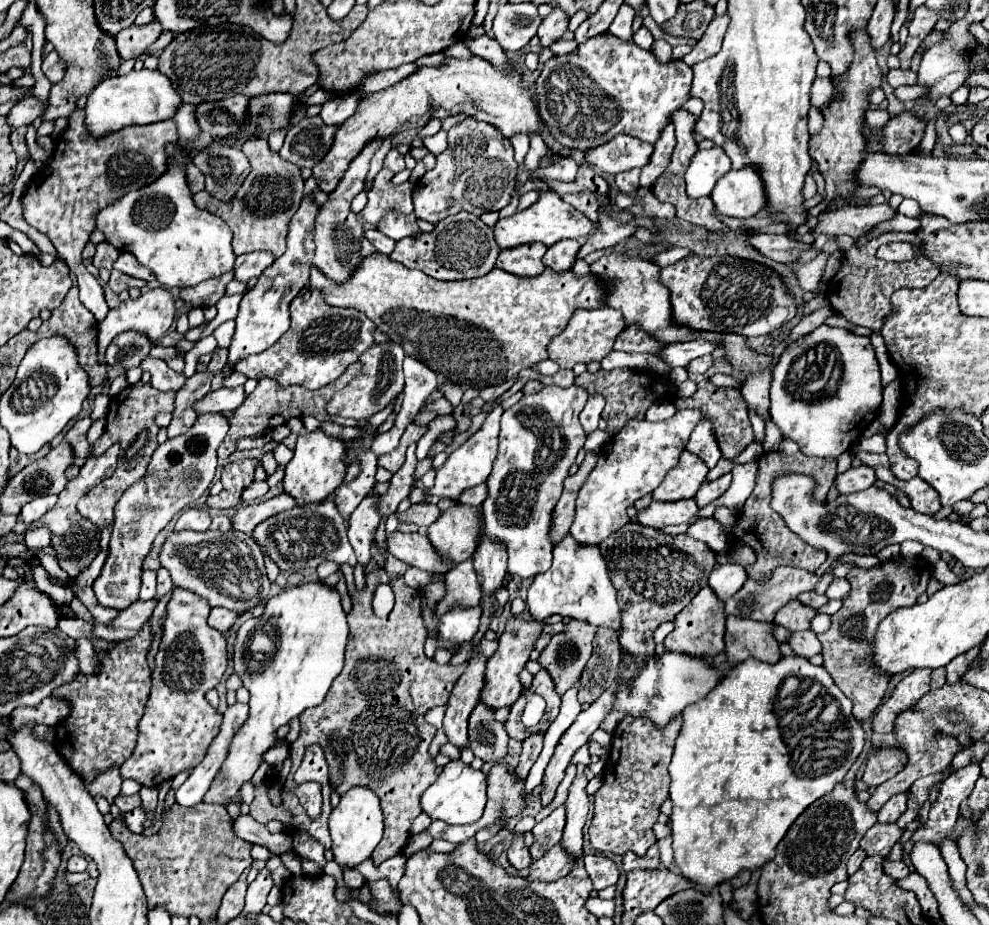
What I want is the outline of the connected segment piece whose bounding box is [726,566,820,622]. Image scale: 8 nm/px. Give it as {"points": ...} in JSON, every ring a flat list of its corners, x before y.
{"points":[[780,566,774,570,772,578,764,584,754,582,754,580,746,580,746,584,732,596,726,600,726,614,738,616,738,618,750,618,750,620,760,620,760,622,772,622,774,614,788,604,790,600,794,600,800,592,806,590,814,590,816,582,820,580,820,576,814,576,806,570,800,568,792,568,792,566]]}

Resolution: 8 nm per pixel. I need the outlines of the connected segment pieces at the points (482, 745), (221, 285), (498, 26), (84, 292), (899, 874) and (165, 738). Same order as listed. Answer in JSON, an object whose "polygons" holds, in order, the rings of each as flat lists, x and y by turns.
{"polygons":[[[482,702,470,714,468,740,474,756,484,762,502,762,508,754,508,734,500,722,494,722,494,710]],[[234,270,218,276,218,278,210,278,206,282,200,282,198,286,190,286,190,288,182,288,180,298,190,304,192,308,208,308,214,306,224,294,226,294,226,284,234,280]],[[530,2,524,4,504,4,494,18,494,38,504,50,522,50,540,26,538,8]],[[76,110,70,116,70,126,58,140,58,148,48,164,48,172,46,166,42,166,22,196,24,220,46,234,56,252,66,260,68,268,76,274,80,300,98,322,106,318,110,308,104,300,100,282,80,262,82,250,96,228,94,216,98,210,114,204,124,194,156,182,168,170,168,144,180,144,174,120,156,122,154,126,124,128,122,132,98,140,86,132,84,110]],[[884,860,884,872,888,874,888,876,892,876,894,880,900,880,900,878,904,878,904,876,908,876,910,874,910,868,906,866,906,862,892,862,892,860]],[[180,588,172,590,172,600,168,602,168,612,164,622,164,634,160,640,160,650,156,654,156,668,152,670,150,696,146,702,144,716,138,722,138,742,132,756,120,766,120,774,124,780,130,778,148,788,158,786,164,780,172,780,176,774,196,768,204,760,212,740,218,736,222,714,218,714,206,702,204,694,218,686,228,664,228,652,226,652,224,634,220,634,218,630,206,624,208,614,210,614,210,604,204,598,200,598,190,590,180,590]]]}

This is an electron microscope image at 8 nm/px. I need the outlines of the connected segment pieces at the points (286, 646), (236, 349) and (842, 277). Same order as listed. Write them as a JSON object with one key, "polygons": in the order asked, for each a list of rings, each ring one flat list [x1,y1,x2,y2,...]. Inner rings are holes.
{"polygons":[[[318,582,300,584,284,590,266,602,264,614,254,620,254,626,270,624,278,638,276,652,260,670,246,666,246,652,234,652,234,672,242,678,244,688,250,692,248,720,236,730,228,756,220,766,210,790,204,794,208,804,242,804,240,788,250,782,262,756,278,742,276,730,300,716,306,708,318,706,336,674,344,666,344,648,348,638,346,614,340,604,340,594,334,588]],[[304,198,300,208,296,210,294,218,288,226,288,246,284,256,276,258,274,264,258,278,256,286,250,288,250,292,244,294,240,302,240,312,236,318,236,332,230,344,228,354,228,366,224,368,224,376,230,376,234,370,234,364,242,360,244,356,264,352,270,348,278,338,288,330,290,326,290,314,288,306,290,302,300,294,302,288,306,288,306,282,310,282,310,266,314,258,314,216,318,212,318,206,312,202,312,198]],[[891,232,882,234,870,240,864,246,858,246,852,238,838,238,838,250,842,254,840,260,840,270,836,276,828,282,826,290,826,300,830,306,840,312,846,320,850,320,856,326,866,326,874,332,880,332,886,318,892,314,892,304,890,296,900,290,900,288,920,288,930,284,938,274,938,266,930,262,926,256,918,256,910,262,882,262,876,258,876,250,891,242,910,242,912,244,922,244,915,233,911,232]]]}

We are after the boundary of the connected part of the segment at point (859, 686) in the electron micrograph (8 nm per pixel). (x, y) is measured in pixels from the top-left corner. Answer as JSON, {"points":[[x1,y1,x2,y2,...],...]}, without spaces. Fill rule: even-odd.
{"points":[[904,558,880,562,874,568,858,568,854,566,846,580,850,582,850,592,842,600,842,608,832,616,832,624,828,632,818,634,818,640,822,642,822,656,824,656,824,668,834,678,836,686,852,700,852,714,856,720,864,720,872,716,872,712,878,708,878,704,884,698,884,692,888,688,890,676,882,674,880,670,874,670,870,666,870,644,874,638,874,632,878,624,896,608,912,606,916,604,918,596,926,590,928,580,932,578,930,564,922,560,922,570]]}

